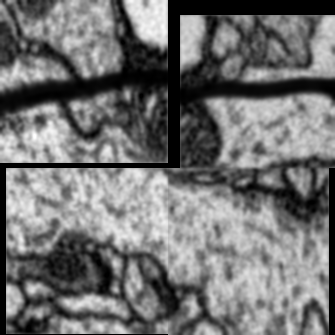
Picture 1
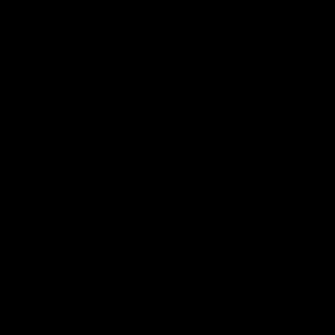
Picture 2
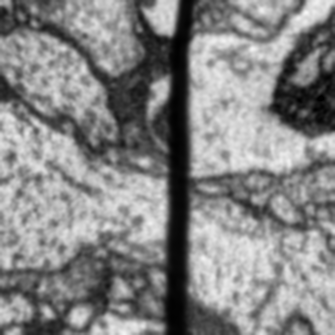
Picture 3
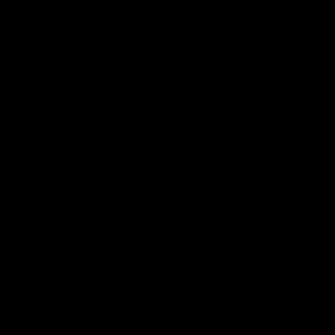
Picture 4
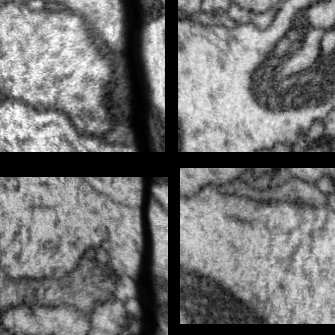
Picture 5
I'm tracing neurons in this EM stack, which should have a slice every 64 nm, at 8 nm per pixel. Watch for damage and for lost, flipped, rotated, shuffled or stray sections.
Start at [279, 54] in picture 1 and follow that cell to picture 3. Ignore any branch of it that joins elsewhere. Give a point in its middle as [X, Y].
[244, 25]

